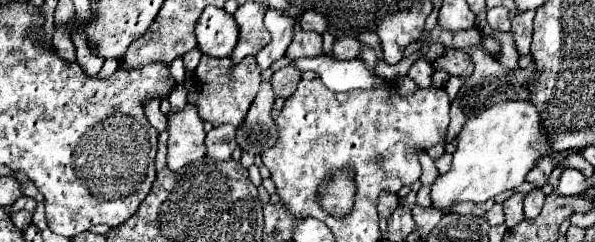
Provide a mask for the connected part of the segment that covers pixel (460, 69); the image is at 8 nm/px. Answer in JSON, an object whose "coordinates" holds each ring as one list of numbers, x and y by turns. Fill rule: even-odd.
{"coordinates":[[448,50,446,56,440,56,434,62,434,68,444,68,450,76,462,76,464,82,470,78,474,66,470,64,470,56,458,50]]}

